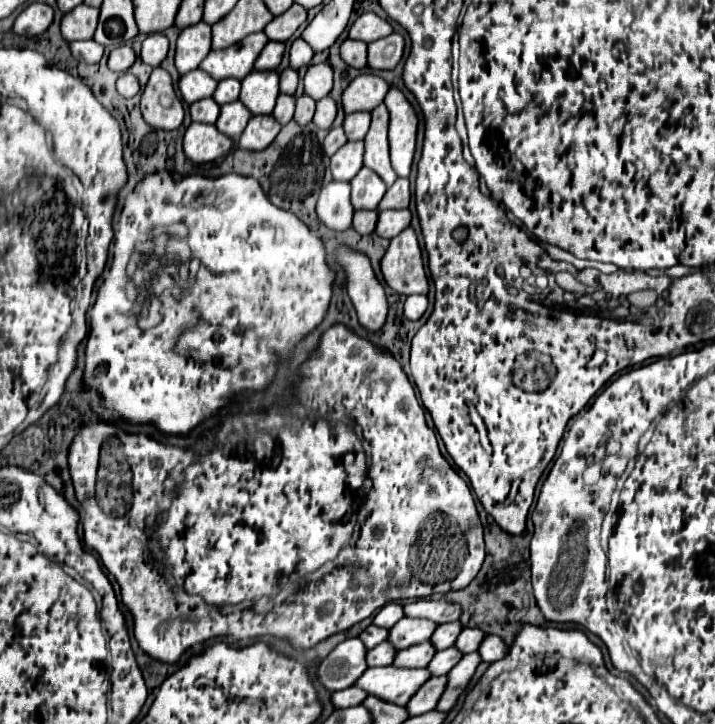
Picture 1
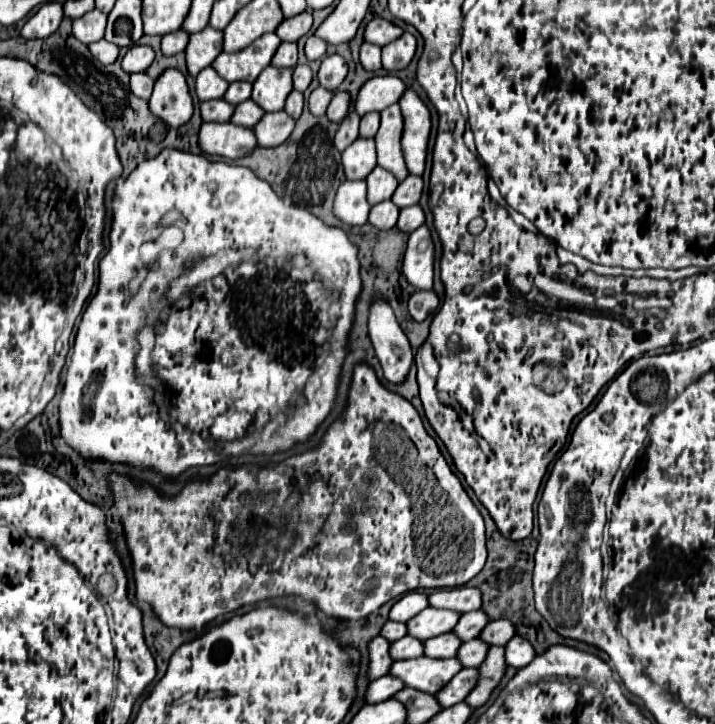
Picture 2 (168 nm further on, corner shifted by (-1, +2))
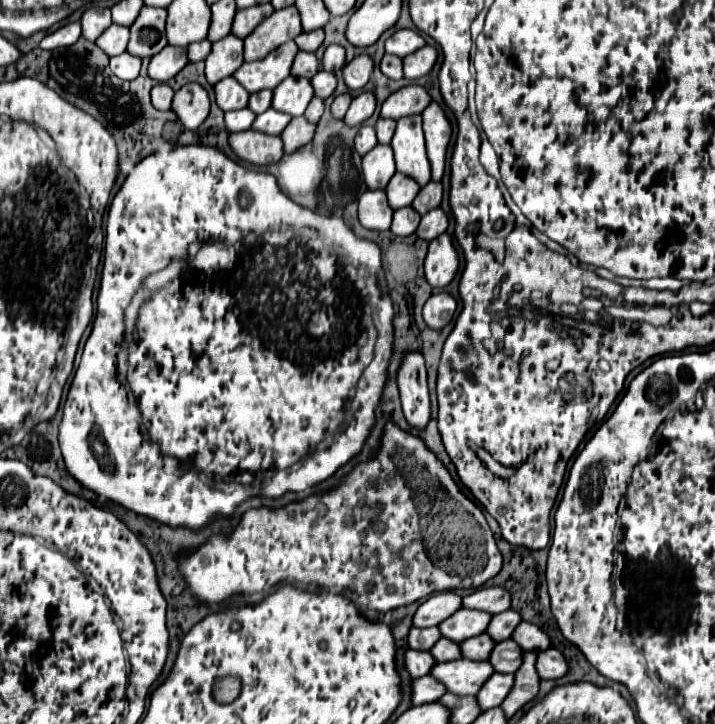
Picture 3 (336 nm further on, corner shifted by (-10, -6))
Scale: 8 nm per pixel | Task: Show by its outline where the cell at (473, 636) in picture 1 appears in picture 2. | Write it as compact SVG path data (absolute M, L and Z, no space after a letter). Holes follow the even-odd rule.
M497 619L497 621L491 621L479 637L483 641L487 641L489 645L507 645L507 639L511 639L511 635L515 635L515 633L517 633L517 629L511 621Z

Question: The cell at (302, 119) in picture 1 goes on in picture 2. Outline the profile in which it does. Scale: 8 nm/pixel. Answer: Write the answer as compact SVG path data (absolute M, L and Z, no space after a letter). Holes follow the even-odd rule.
M317 87L311 97L309 97L309 111L313 115L325 115L327 111L327 105L331 103L331 97L333 93L329 89L323 89L323 87Z

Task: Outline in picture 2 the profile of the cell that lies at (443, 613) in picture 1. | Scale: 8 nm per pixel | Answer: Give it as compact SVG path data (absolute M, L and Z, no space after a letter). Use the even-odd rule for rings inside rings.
M475 587L435 591L429 595L429 605L439 609L453 609L459 613L475 611L475 609L481 609L481 591Z

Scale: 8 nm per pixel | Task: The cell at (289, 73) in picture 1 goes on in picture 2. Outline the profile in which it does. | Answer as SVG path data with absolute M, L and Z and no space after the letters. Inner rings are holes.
M297 65L293 69L293 87L297 91L305 91L313 81L313 71L309 65Z

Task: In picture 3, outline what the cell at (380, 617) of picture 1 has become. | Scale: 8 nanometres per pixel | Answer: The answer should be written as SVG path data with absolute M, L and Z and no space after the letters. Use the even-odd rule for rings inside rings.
M452 591L432 595L424 603L418 605L418 609L412 617L412 625L414 627L434 627L440 621L448 619L456 609L460 609L460 601L462 601L462 597Z

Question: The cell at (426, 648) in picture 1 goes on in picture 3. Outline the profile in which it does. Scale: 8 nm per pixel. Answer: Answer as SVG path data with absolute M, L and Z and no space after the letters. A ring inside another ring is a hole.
M482 633L482 635L476 635L476 637L470 637L470 639L462 641L460 651L462 651L464 659L486 661L488 653L492 651L492 645L494 645L494 641L486 633Z

